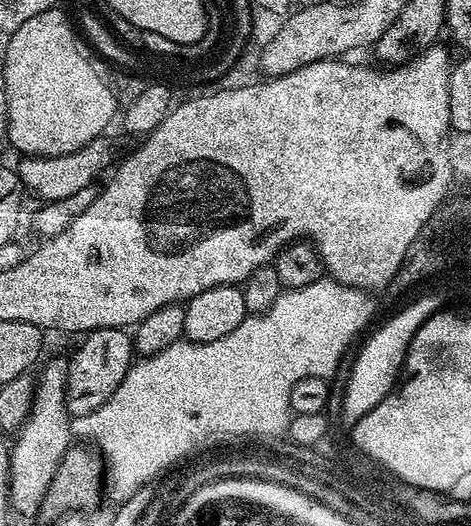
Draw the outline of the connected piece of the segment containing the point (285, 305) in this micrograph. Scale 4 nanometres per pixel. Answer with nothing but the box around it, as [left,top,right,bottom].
[72,276,374,504]

